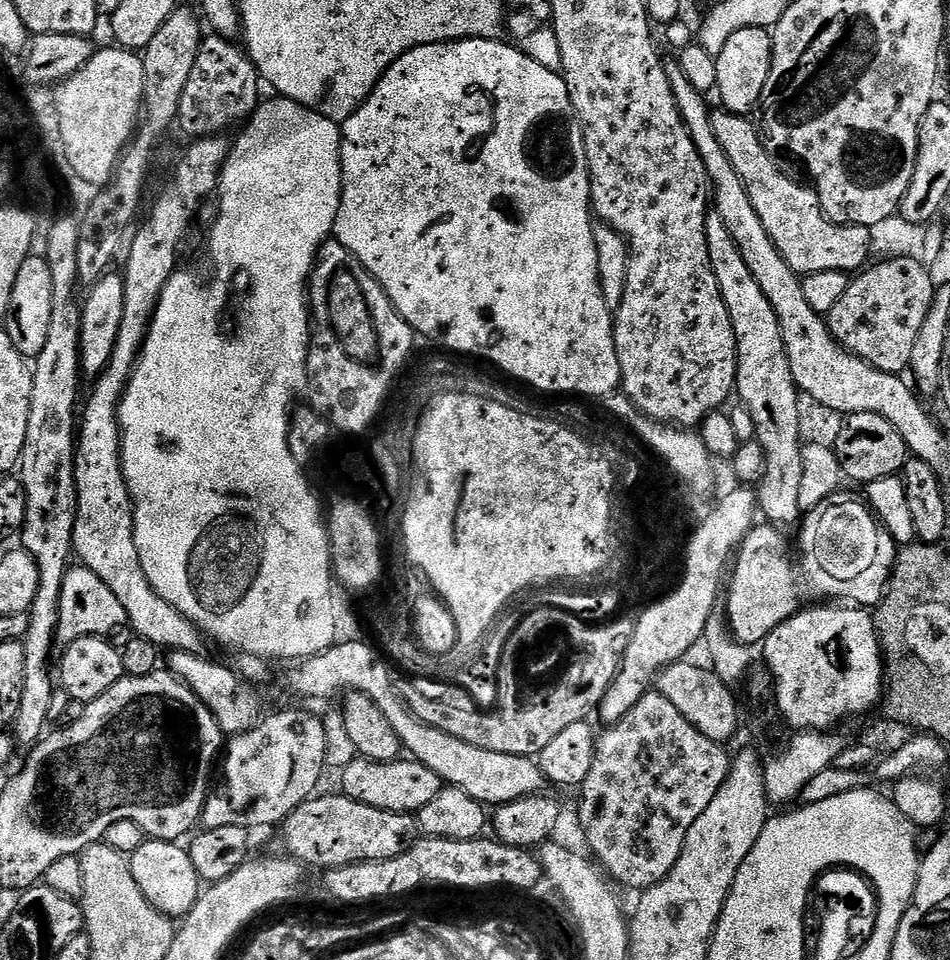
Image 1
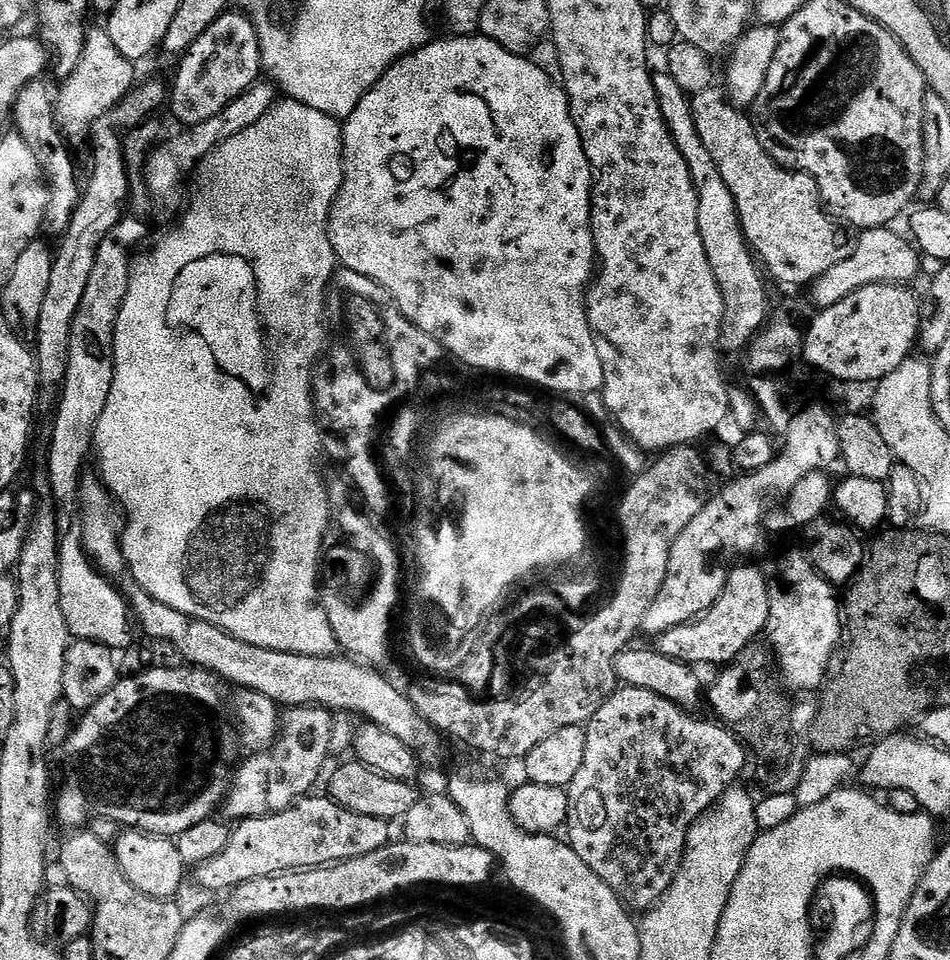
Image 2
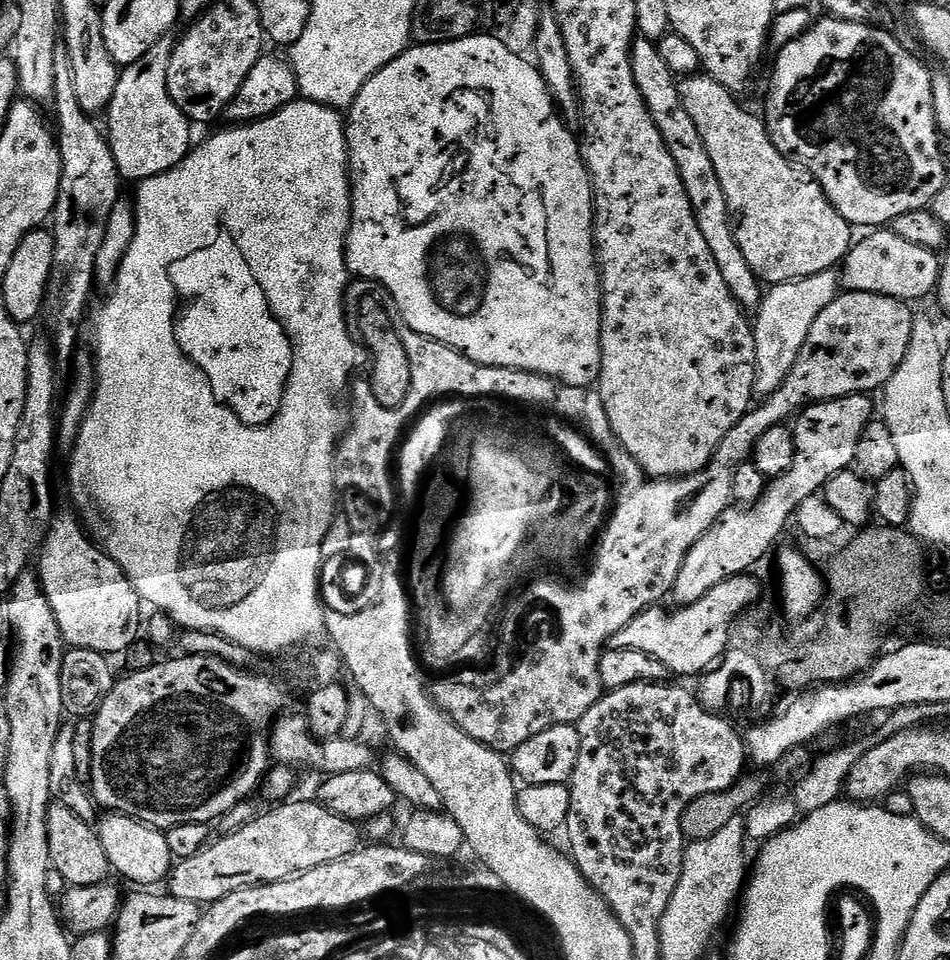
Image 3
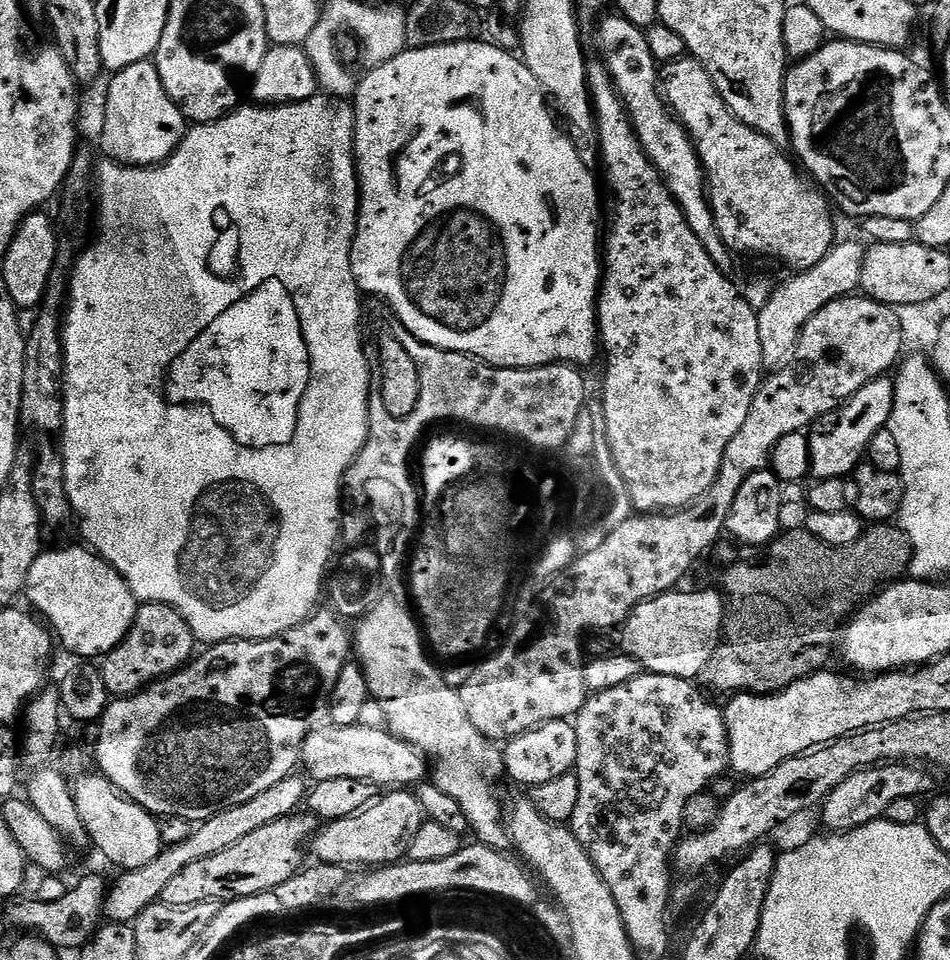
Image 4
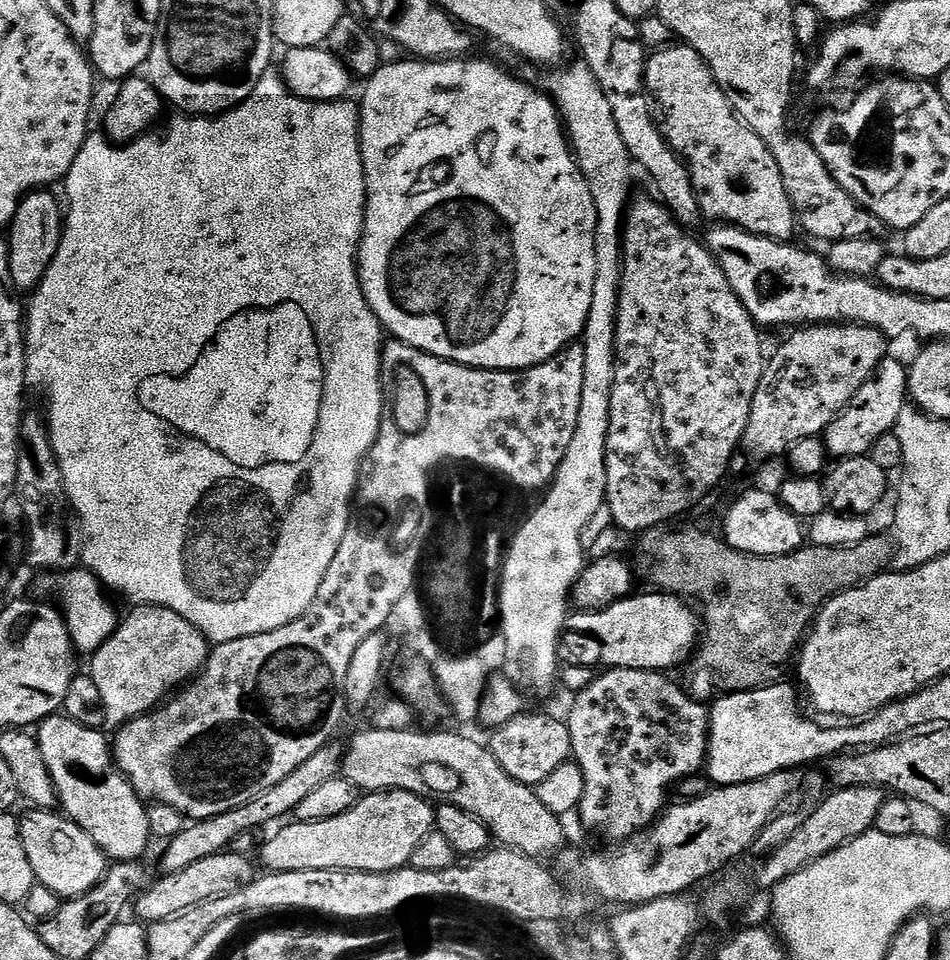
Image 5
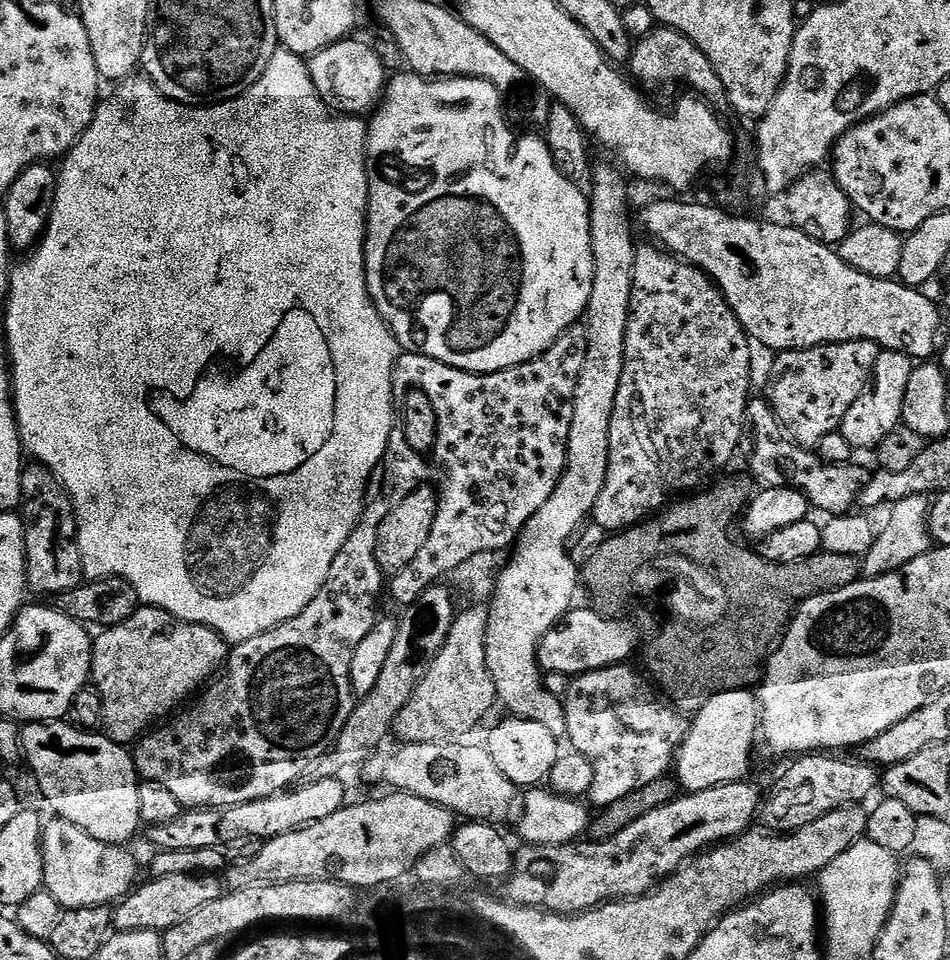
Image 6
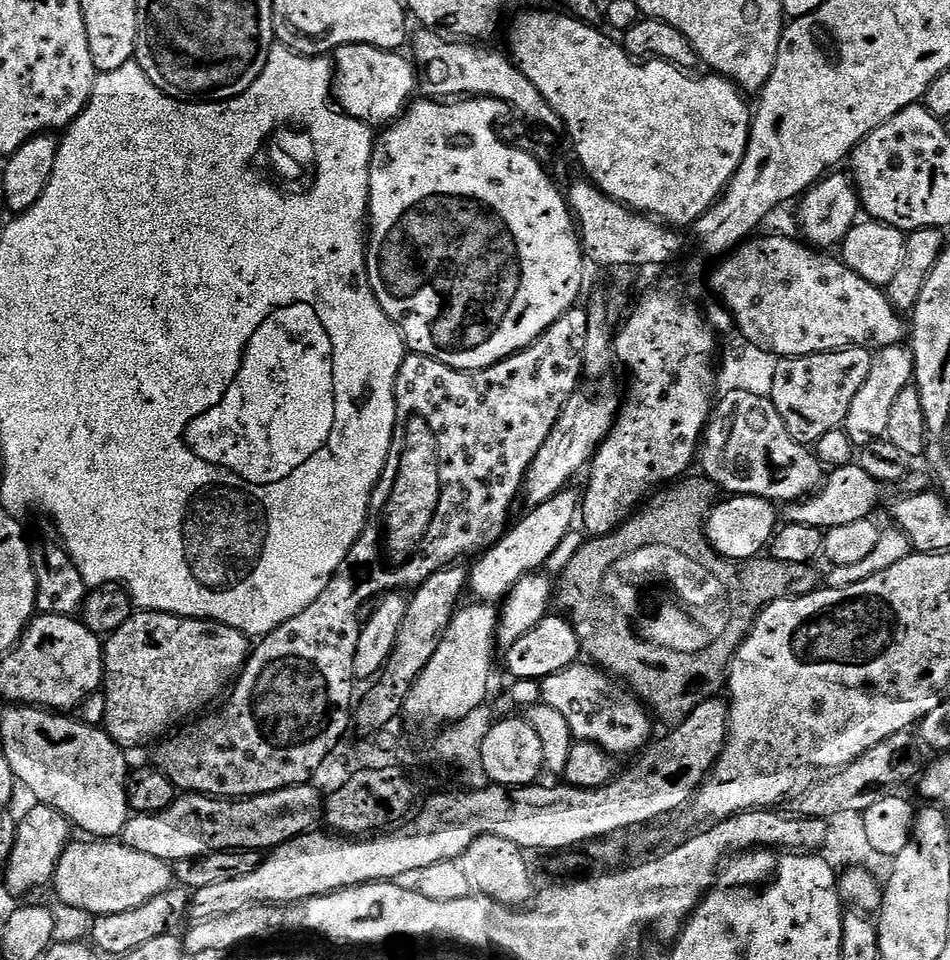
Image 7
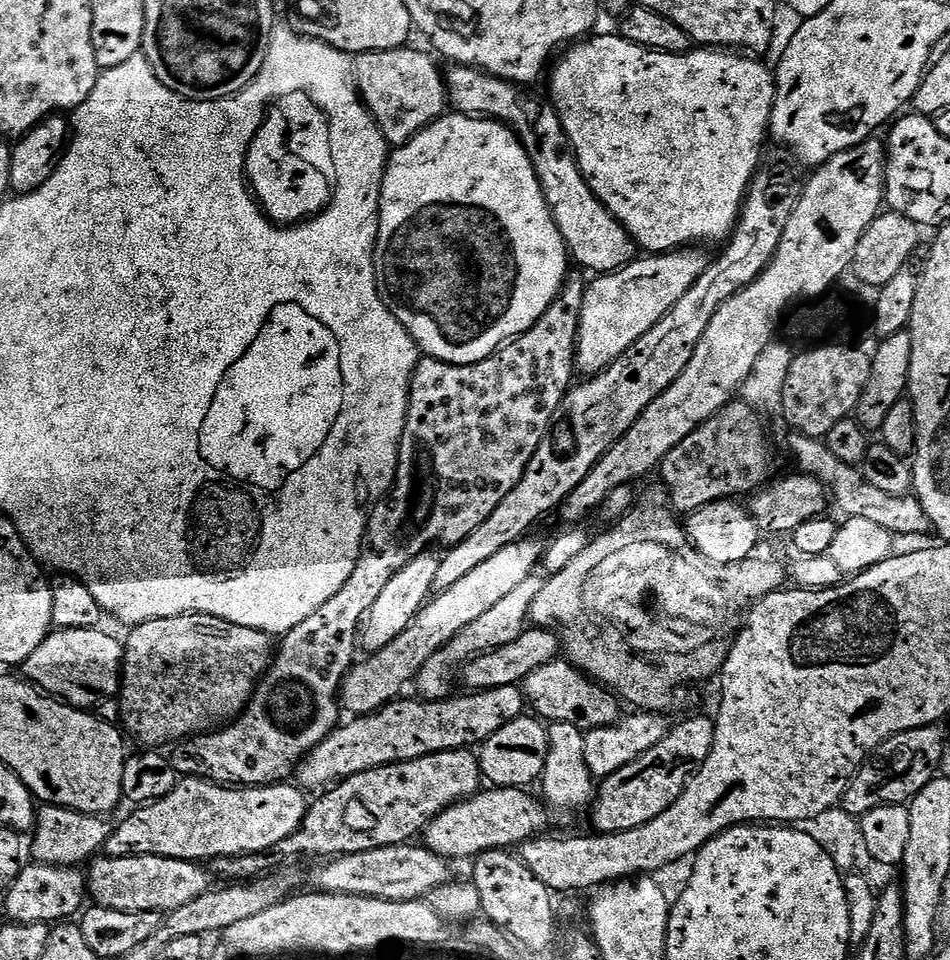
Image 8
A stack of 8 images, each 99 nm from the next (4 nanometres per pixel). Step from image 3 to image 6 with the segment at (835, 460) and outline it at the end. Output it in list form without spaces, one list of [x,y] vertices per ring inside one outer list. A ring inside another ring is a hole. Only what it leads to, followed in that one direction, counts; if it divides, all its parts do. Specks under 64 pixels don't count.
[[[881,351],[874,362],[874,370],[868,387],[864,389],[858,402],[854,402],[850,410],[846,410],[846,418],[840,423],[838,429],[852,449],[875,450],[882,442],[882,438],[886,438],[901,427],[903,398],[906,395],[906,386],[913,367],[912,357],[907,356],[905,352]]]

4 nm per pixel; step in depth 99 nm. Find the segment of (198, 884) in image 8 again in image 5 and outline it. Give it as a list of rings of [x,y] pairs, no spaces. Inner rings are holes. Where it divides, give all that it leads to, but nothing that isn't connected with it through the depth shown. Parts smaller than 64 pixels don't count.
[[[32,808],[19,821],[22,846],[26,846],[26,858],[30,858],[37,885],[48,887],[59,898],[86,895],[108,871],[110,861],[94,838],[59,811]]]

